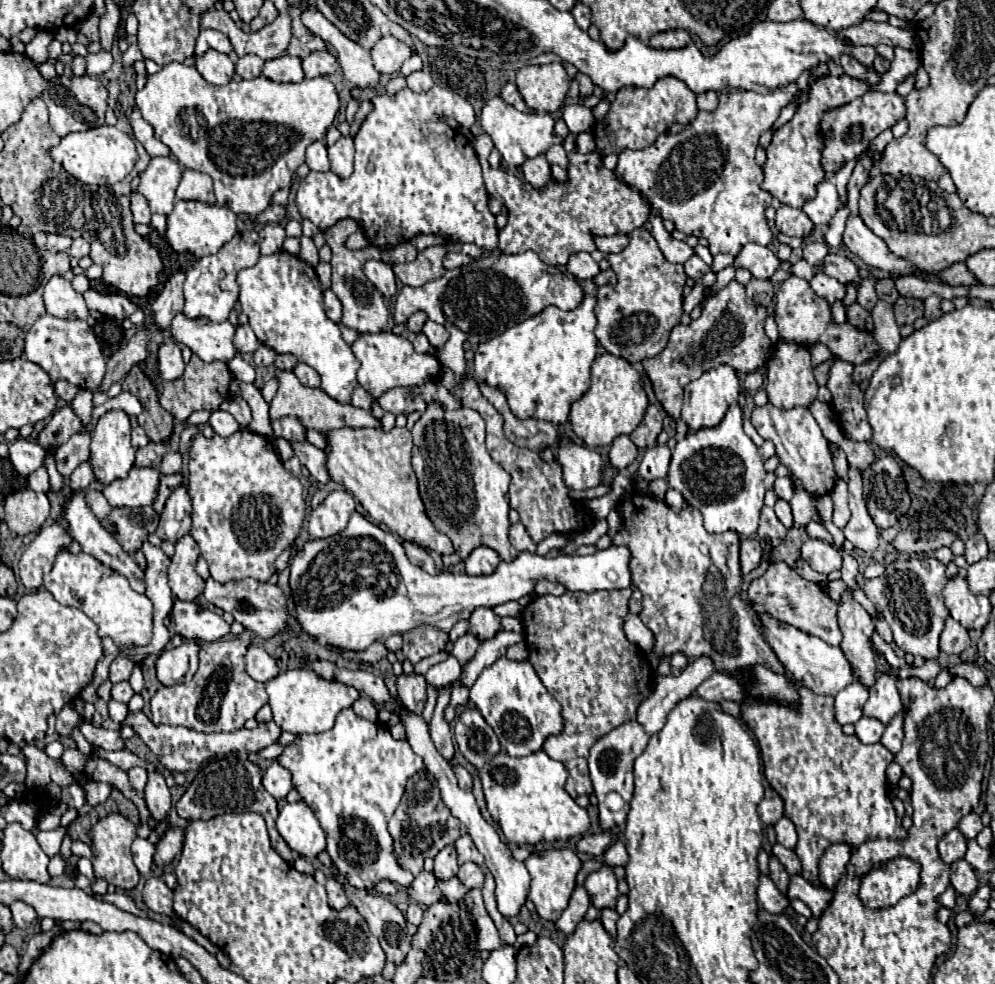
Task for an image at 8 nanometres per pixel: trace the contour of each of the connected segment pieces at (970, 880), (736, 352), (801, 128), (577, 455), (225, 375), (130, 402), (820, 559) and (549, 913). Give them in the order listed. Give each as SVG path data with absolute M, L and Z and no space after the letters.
M958 860L950 868L952 868L950 870L952 886L956 888L958 894L970 898L976 892L976 888L978 888L978 880L976 880L976 874L974 874L972 866L966 860Z
M732 280L728 286L704 300L698 320L692 320L690 326L676 326L670 334L668 346L658 356L642 362L654 386L654 394L666 414L674 420L680 418L684 386L720 364L728 364L736 372L746 374L766 366L774 352L774 344L764 334L766 316L766 308L760 304L752 304L752 300L746 300L744 286Z
M848 74L842 76L824 76L816 80L810 88L810 96L804 104L796 108L794 118L778 128L772 136L770 146L766 148L766 164L764 164L764 182L762 190L768 190L772 196L776 196L782 204L788 204L792 208L802 208L802 204L816 196L816 184L824 180L824 172L820 170L820 156L824 138L820 136L818 122L822 112L848 104L854 98L864 96L870 86L864 84L864 80L856 80Z
M562 436L558 442L558 452L558 464L562 466L564 482L570 490L584 490L600 484L602 458L594 450Z
M192 356L192 360L186 364L186 372L182 378L174 382L164 382L164 390L160 396L162 408L166 408L176 420L188 420L192 412L198 410L216 410L226 398L228 398L228 384L232 380L232 374L224 362L202 362L198 356Z
M124 390L124 392L120 392L116 398L110 398L106 404L94 407L92 422L86 424L86 426L82 426L79 432L91 433L97 424L98 418L100 418L104 412L108 412L108 410L124 410L128 416L138 416L138 414L142 412L142 404L140 404L140 400L138 400L134 394L130 394L130 392Z
M808 538L802 544L802 558L822 574L830 574L832 570L842 568L842 556L838 550L834 550L828 542L818 538Z
M548 848L548 850L532 852L524 860L524 864L532 876L528 898L534 902L540 918L556 922L562 916L564 908L568 906L568 898L576 886L576 874L578 874L580 864L582 864L580 858L568 848Z

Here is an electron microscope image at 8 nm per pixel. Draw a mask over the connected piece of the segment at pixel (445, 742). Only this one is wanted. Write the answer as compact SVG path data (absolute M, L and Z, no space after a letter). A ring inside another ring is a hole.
M448 690L440 692L438 704L436 704L436 710L434 710L434 716L432 716L432 720L430 720L430 736L432 736L432 742L434 742L436 750L438 750L446 760L450 760L452 754L454 754L452 730L450 730L450 724L446 722L446 718L444 718L444 708L448 706L448 702L450 702Z

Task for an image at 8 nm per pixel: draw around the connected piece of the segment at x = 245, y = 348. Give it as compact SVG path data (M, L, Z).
M238 326L238 328L236 328L236 336L244 336L244 344L236 344L236 350L238 350L240 354L252 354L252 352L260 346L260 342L258 342L258 338L256 338L256 334L252 332L250 326Z

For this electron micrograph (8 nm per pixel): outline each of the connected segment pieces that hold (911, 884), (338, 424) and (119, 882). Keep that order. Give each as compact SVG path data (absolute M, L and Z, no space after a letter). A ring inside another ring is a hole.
M902 858L886 862L880 870L870 872L862 878L860 900L866 908L890 908L904 896L918 888L920 866L914 860Z
M278 370L276 380L278 380L278 392L276 392L274 400L270 402L270 420L280 420L284 416L296 416L306 428L314 428L320 434L334 430L334 428L344 428L344 426L350 426L350 428L362 428L362 426L378 428L380 426L380 420L376 420L372 416L372 412L360 410L352 404L340 404L340 402L332 400L324 390L314 390L314 388L302 386L294 372Z
M108 814L106 818L98 820L96 826L90 828L88 832L92 844L92 866L94 866L94 876L96 880L102 878L108 884L120 888L120 890L132 890L140 882L140 872L136 872L136 864L132 860L132 840L136 838L136 826L122 814Z

